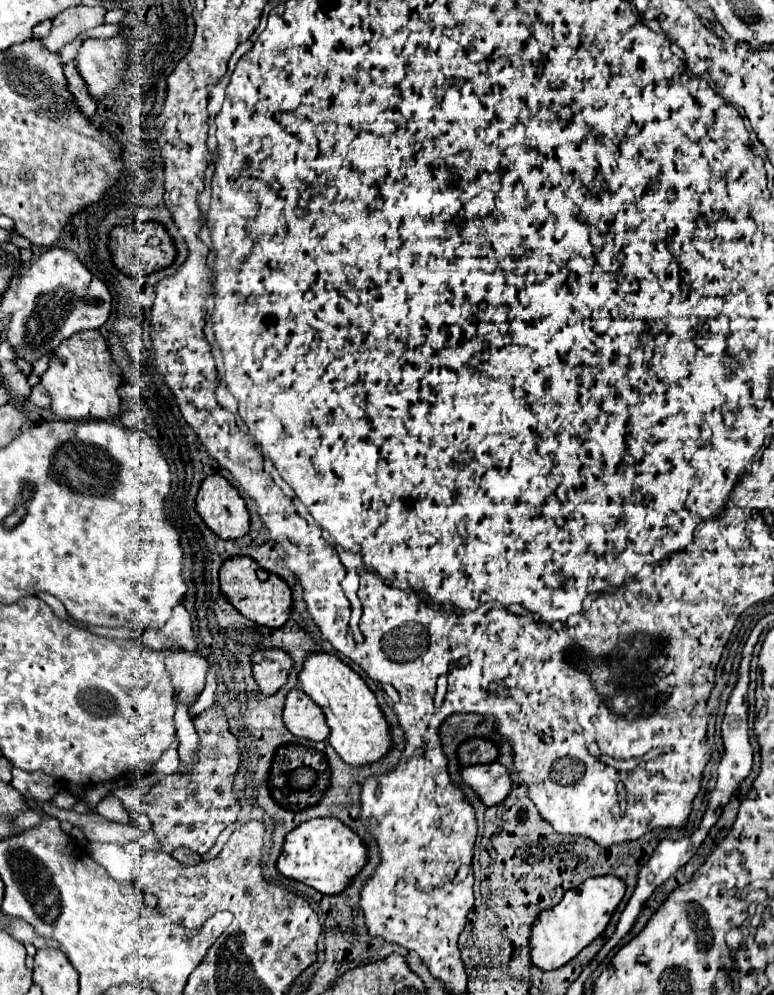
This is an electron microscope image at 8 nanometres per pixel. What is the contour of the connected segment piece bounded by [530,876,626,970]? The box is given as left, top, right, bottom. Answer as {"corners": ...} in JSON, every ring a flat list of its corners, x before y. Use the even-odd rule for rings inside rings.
{"corners":[[596,876,582,882,578,888,568,890,558,906,544,910,532,928,530,954,534,966,540,970,556,970,578,956,592,940,596,940,608,926,620,900,624,898,626,884,618,876]]}

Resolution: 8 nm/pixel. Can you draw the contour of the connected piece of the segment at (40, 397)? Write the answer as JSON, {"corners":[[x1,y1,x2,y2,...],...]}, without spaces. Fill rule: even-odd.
{"corners":[[36,384,36,386,32,388,32,394,30,394,30,398,28,398,28,404,32,404,34,408,48,408,50,400,48,400,48,394,44,392,42,384]]}

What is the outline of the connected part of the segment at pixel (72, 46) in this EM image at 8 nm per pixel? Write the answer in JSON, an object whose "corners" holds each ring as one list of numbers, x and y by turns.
{"corners":[[76,38,76,40,72,40,70,44,66,44,64,48,62,48,62,52,60,52,60,56,62,56,62,62,66,64,66,62,70,62,74,56,76,56,76,52,78,52,78,48,82,46,82,38]]}

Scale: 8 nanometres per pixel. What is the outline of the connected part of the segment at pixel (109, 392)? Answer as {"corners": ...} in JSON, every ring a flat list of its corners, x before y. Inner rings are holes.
{"corners":[[100,330,76,332,56,348,56,358,50,362,48,370,40,380,46,392,52,396,50,410,60,420,104,420,120,414,120,396,118,388,122,384,122,370,114,362,106,338]]}

